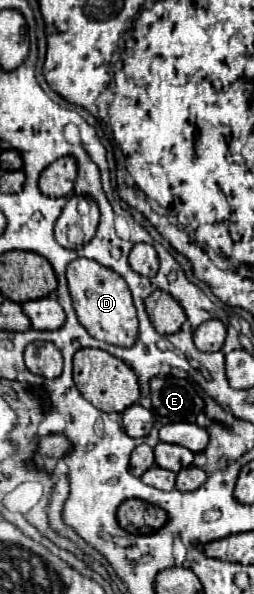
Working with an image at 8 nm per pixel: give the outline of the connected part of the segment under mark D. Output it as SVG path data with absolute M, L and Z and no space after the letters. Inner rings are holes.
M75 258L67 266L67 284L69 284L77 318L93 338L115 346L127 346L127 348L135 344L137 330L139 330L135 306L125 280L117 272L97 264L95 260Z

